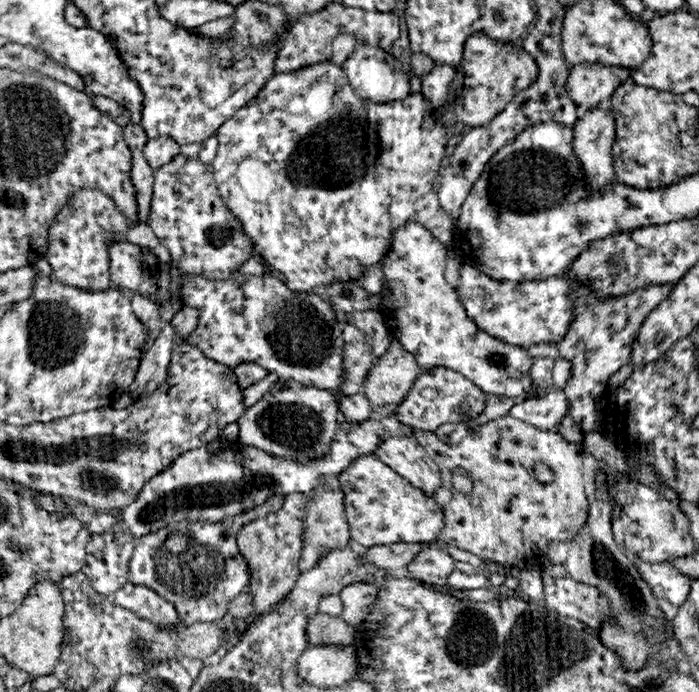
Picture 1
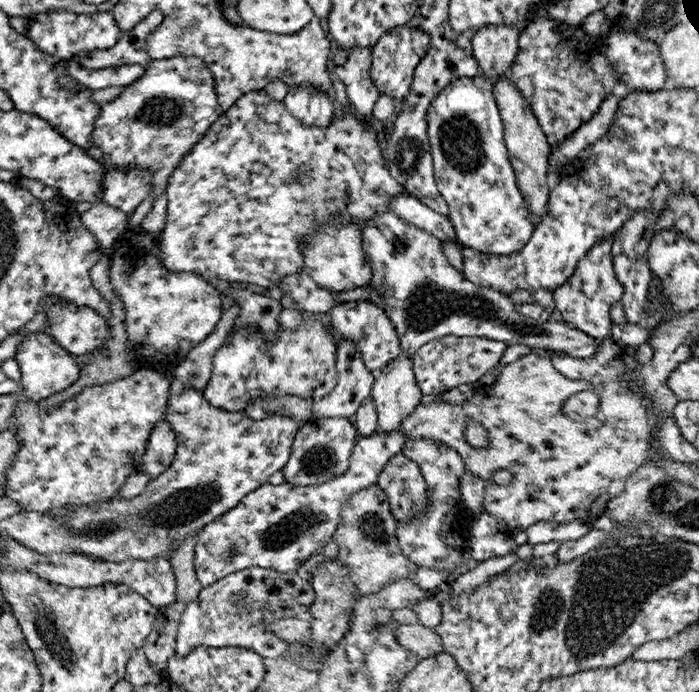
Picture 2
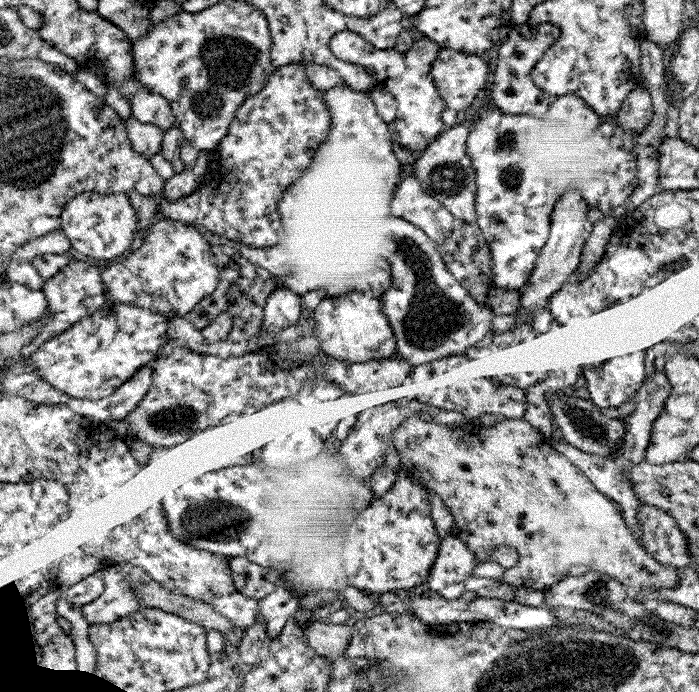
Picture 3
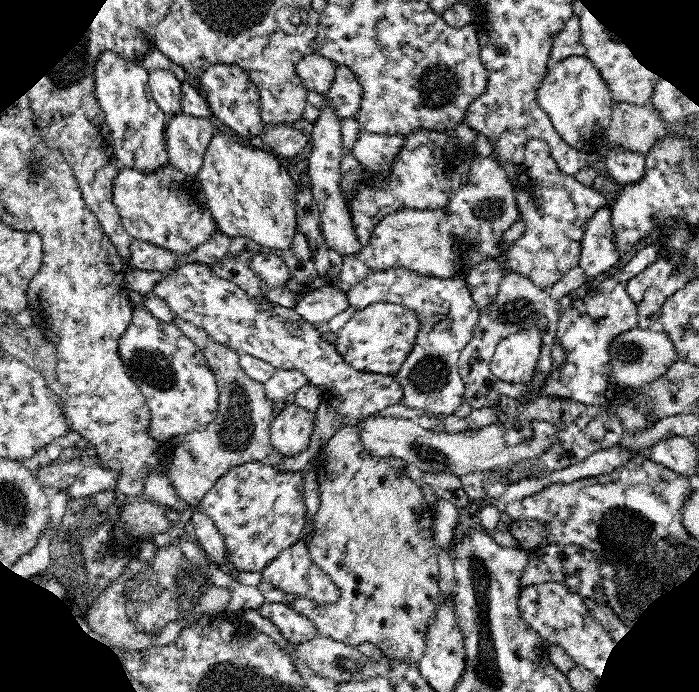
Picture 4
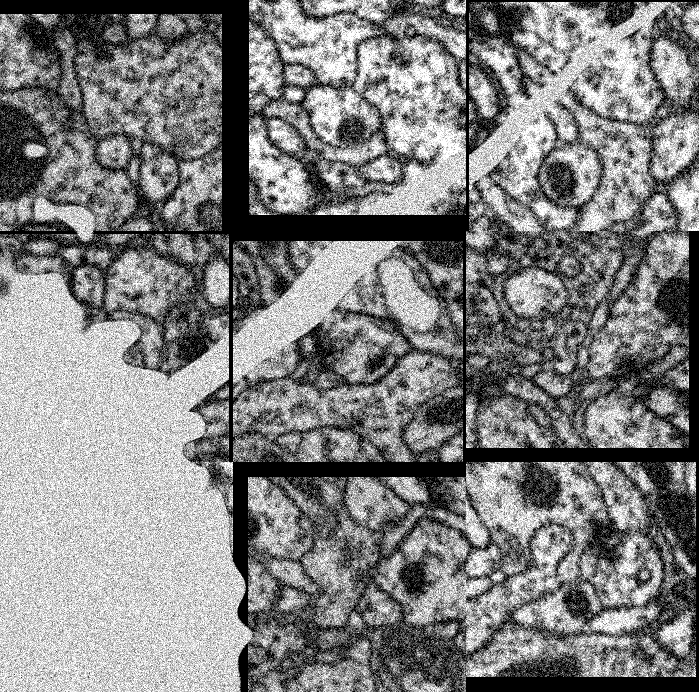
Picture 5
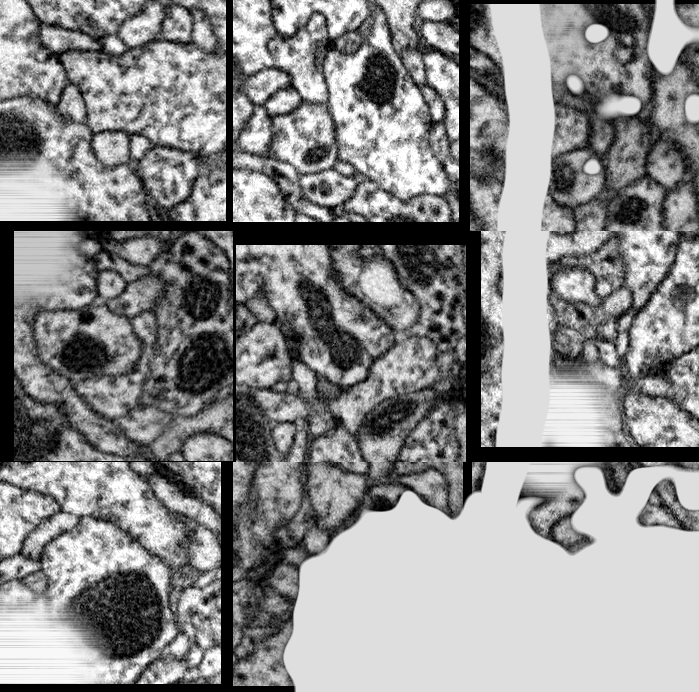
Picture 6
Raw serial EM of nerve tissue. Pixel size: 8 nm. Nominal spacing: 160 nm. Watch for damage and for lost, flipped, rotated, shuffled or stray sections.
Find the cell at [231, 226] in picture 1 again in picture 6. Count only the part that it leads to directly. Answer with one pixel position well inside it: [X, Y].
[140, 296]

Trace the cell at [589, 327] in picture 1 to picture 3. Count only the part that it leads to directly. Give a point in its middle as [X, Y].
[618, 381]

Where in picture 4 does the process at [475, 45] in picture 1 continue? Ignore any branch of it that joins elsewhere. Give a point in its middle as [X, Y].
[599, 253]

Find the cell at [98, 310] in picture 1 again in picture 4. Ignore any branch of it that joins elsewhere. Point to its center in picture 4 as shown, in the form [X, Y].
[173, 212]

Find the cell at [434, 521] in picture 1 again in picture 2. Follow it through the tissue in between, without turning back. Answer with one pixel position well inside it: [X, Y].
[403, 481]

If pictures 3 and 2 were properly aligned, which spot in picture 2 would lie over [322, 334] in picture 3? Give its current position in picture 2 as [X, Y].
[331, 347]

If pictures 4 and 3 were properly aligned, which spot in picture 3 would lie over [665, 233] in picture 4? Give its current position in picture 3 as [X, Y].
[497, 30]

